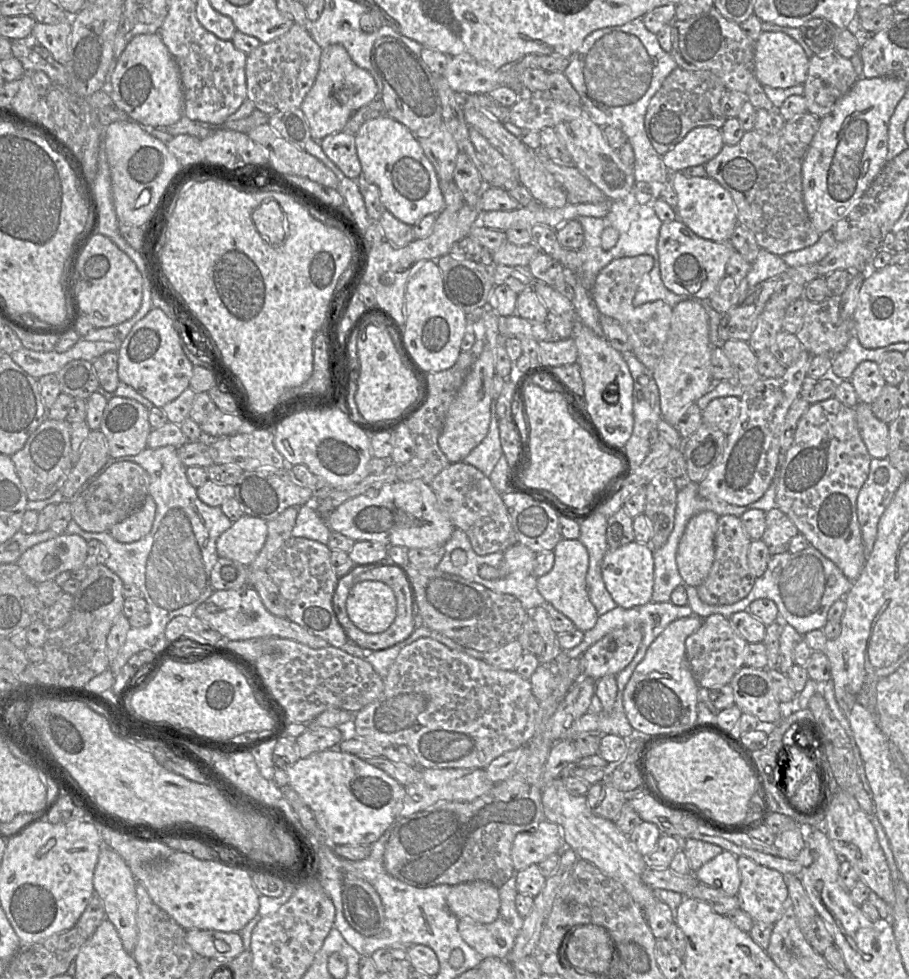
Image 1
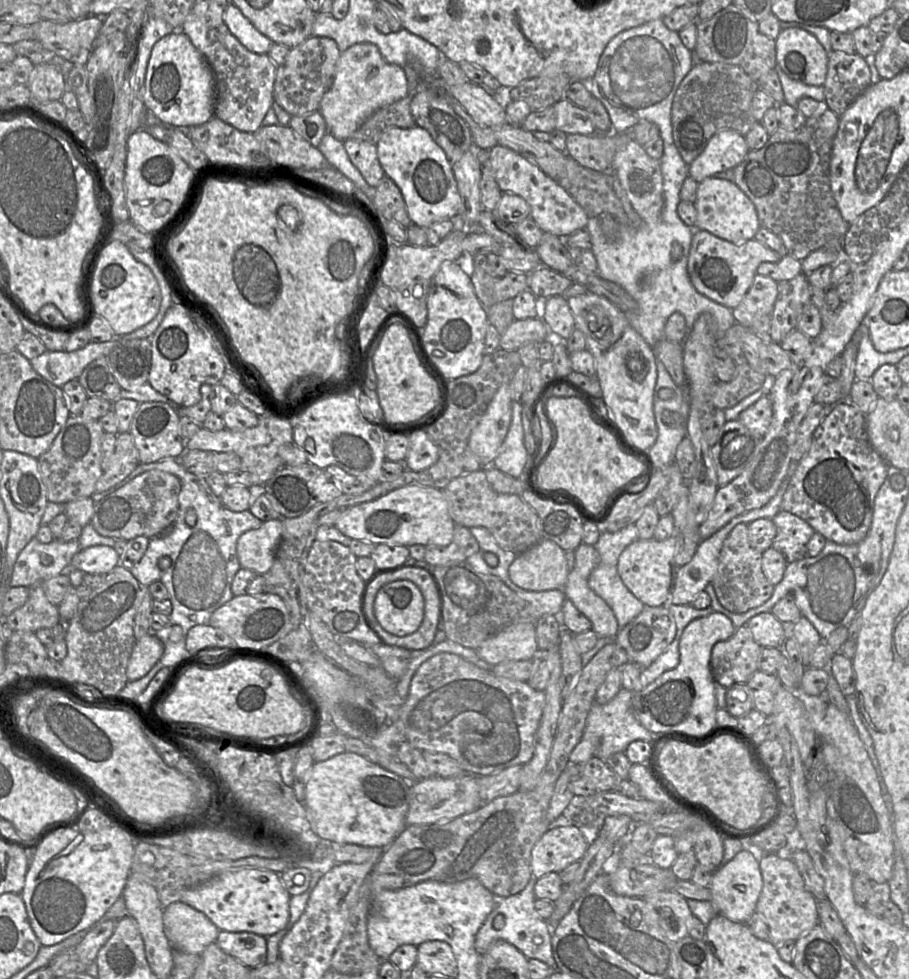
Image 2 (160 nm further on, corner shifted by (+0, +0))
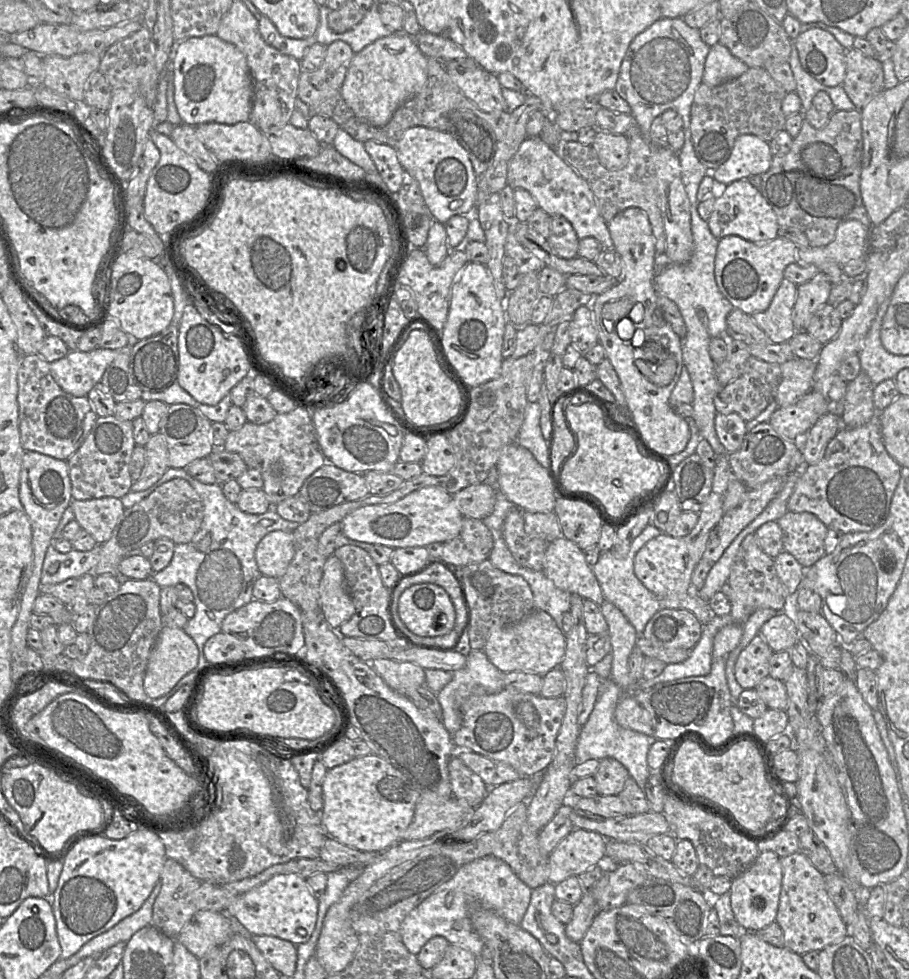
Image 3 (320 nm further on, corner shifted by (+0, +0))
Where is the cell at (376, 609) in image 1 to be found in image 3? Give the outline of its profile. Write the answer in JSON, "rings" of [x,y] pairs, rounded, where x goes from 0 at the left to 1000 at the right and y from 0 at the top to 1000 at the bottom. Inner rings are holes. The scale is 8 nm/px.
{"rings":[[[475,596],[447,601],[438,613],[438,627],[450,645],[463,651],[492,652],[501,640],[502,624],[493,606]]]}

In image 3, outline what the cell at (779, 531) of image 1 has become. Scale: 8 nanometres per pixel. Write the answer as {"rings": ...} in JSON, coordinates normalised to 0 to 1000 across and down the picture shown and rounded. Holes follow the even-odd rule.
{"rings":[[[866,522],[855,534],[861,543],[861,563],[872,567],[884,580],[894,578],[909,567],[908,550],[912,540],[895,525]]]}

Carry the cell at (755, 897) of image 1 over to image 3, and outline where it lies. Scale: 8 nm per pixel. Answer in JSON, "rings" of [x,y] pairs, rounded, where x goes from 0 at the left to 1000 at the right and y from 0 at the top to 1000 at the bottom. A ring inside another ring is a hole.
{"rings":[[[880,870],[860,875],[858,879],[860,904],[853,942],[861,951],[862,967],[883,975],[925,962],[933,956],[933,950],[908,909],[906,894]]]}

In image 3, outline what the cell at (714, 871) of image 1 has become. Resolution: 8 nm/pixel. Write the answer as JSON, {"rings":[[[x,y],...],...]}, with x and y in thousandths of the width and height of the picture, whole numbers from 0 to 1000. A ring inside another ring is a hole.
{"rings":[[[838,869],[831,879],[814,894],[805,898],[801,911],[806,934],[822,951],[831,952],[853,942],[860,904],[858,875],[848,869]]]}

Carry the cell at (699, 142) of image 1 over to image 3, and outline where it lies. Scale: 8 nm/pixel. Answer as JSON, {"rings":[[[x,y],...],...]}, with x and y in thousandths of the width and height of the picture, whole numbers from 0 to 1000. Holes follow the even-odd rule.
{"rings":[[[815,138],[807,147],[802,162],[778,179],[799,189],[842,177],[848,170],[850,157],[846,146],[831,138]]]}

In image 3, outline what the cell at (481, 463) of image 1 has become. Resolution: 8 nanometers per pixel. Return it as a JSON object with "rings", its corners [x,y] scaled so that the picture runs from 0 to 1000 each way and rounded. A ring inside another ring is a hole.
{"rings":[[[582,411],[576,430],[567,451],[581,459],[600,478],[605,478],[606,449],[600,449],[594,436],[595,418],[592,412]]]}

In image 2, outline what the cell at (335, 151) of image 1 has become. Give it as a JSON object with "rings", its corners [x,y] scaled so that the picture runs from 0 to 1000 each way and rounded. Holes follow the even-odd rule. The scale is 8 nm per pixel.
{"rings":[[[384,141],[377,147],[385,164],[404,188],[414,191],[424,177],[416,163],[413,146]]]}

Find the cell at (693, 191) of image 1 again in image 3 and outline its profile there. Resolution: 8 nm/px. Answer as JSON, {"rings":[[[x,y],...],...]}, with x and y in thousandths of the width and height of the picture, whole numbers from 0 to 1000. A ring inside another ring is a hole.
{"rings":[[[822,183],[805,186],[787,203],[784,216],[778,225],[782,238],[793,244],[799,241],[812,241],[826,247],[842,247],[856,243],[857,230],[848,210]]]}

